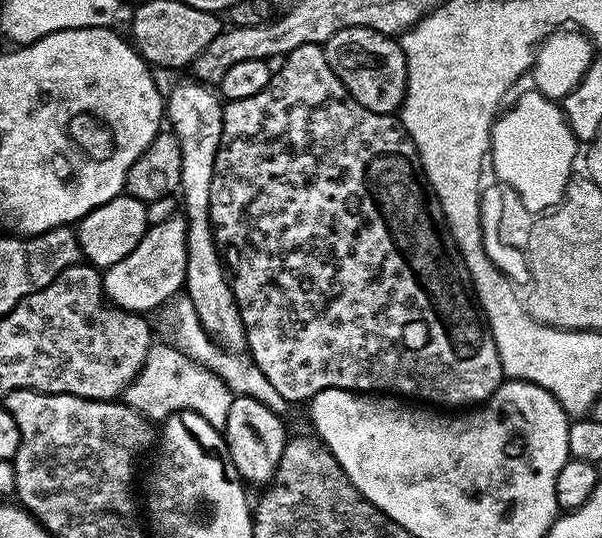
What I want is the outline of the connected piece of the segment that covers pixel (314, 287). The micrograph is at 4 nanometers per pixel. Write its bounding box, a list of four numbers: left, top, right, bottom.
[211,45,504,411]

